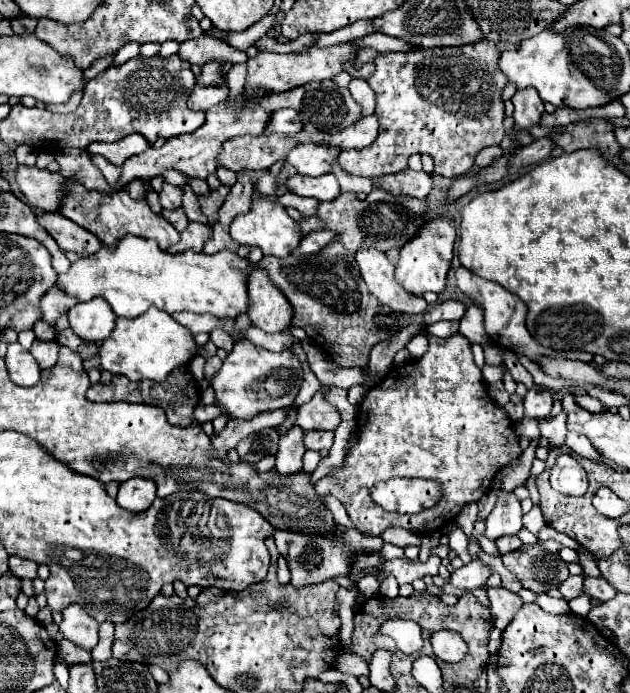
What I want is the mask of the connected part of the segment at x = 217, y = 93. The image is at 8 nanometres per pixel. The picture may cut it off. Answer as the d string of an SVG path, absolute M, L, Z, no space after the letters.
M195 85L187 105L189 109L193 111L207 111L209 107L225 101L229 95L229 87L223 85L223 87L203 87L203 85Z

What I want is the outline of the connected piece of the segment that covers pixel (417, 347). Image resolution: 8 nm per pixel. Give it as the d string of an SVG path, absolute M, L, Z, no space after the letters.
M425 333L415 335L415 337L407 343L407 351L409 351L413 357L421 357L421 355L427 351L427 335L425 335Z

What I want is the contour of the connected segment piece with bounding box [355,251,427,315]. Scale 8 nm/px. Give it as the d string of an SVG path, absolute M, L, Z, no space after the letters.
M357 251L355 255L361 277L367 283L369 291L383 303L389 305L393 311L399 313L425 313L427 303L423 297L411 295L409 291L403 291L395 279L395 267L381 251Z

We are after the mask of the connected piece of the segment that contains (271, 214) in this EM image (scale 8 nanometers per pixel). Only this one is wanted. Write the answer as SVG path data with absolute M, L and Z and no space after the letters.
M253 199L251 211L247 215L237 215L231 223L231 237L241 245L261 247L263 255L287 257L291 251L295 251L295 247L299 247L303 233L299 229L299 223L287 215L283 205L269 199Z

